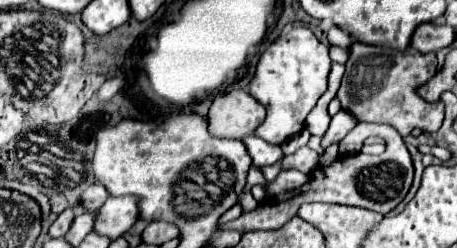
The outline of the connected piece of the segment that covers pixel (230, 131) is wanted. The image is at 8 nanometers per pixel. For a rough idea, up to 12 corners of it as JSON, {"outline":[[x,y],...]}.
{"outline":[[246,91],[218,95],[208,131],[244,139],[266,109]]}

